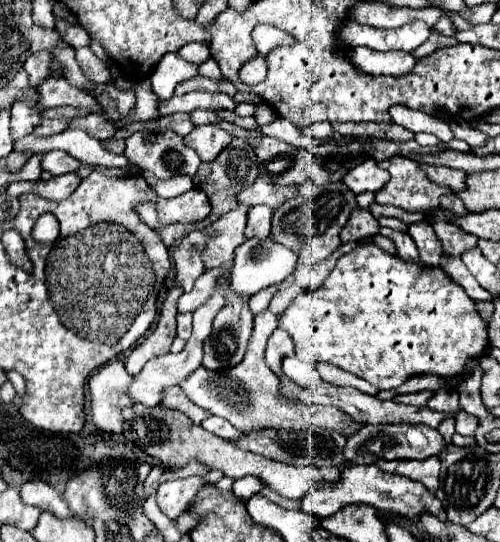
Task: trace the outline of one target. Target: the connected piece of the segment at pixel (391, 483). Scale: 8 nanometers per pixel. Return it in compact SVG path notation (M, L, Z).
M370 464L370 466L346 466L346 470L340 476L340 486L320 486L320 490L310 490L308 496L302 500L302 506L308 514L316 516L316 518L326 518L330 514L336 514L340 510L340 506L348 506L348 504L370 504L378 510L396 510L396 514L404 514L406 518L414 518L420 512L428 512L434 514L436 518L440 518L442 522L446 520L444 508L440 504L440 500L426 490L420 482L408 480L404 476L398 474L390 474L390 472L382 472L378 466Z

